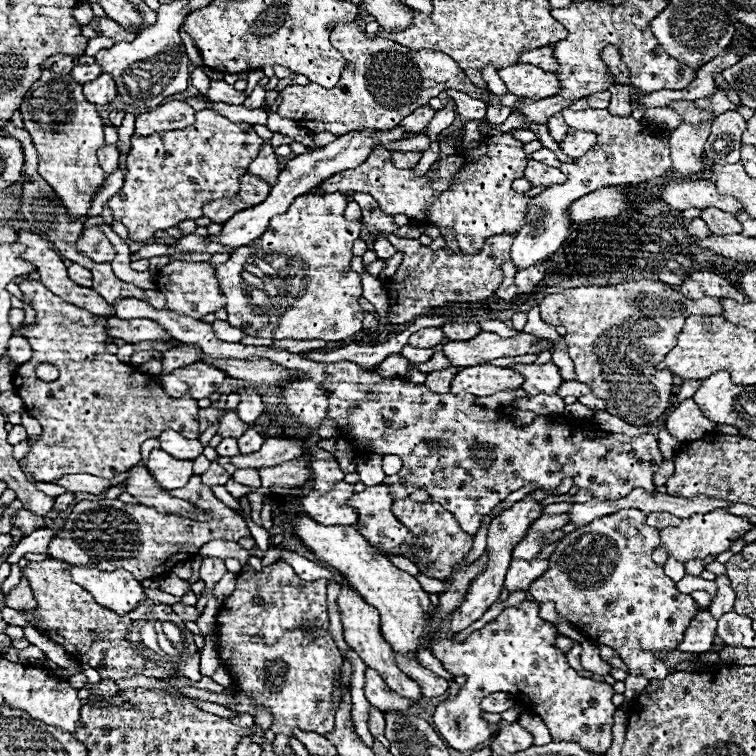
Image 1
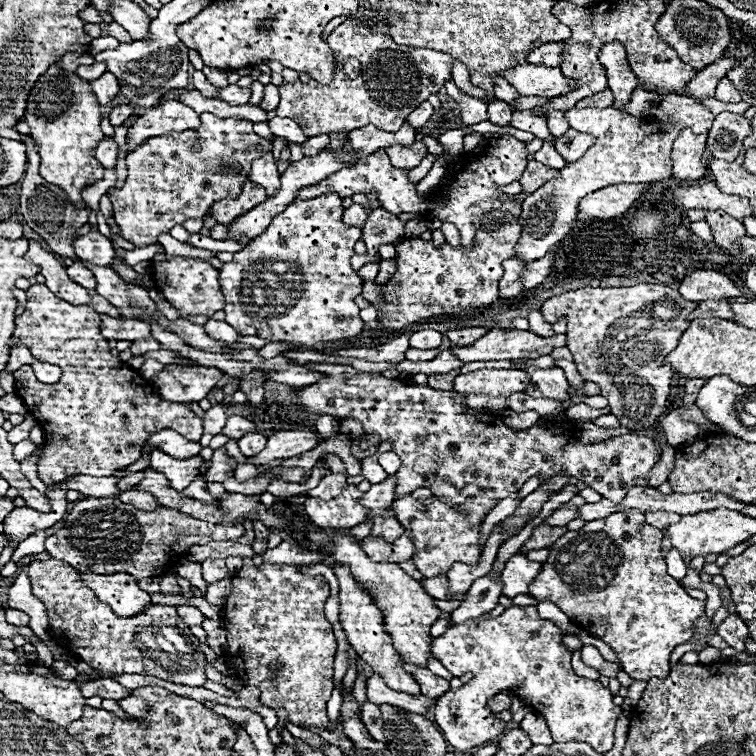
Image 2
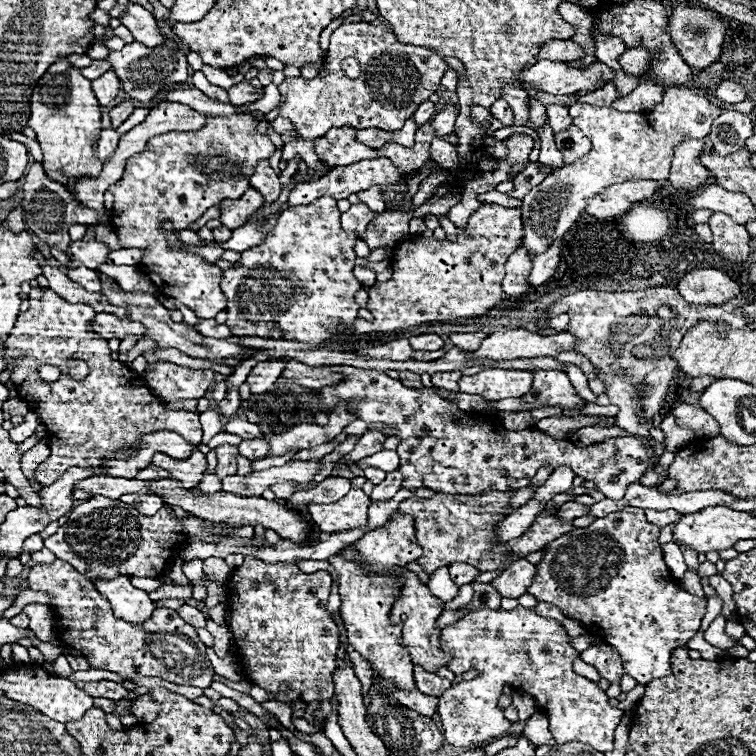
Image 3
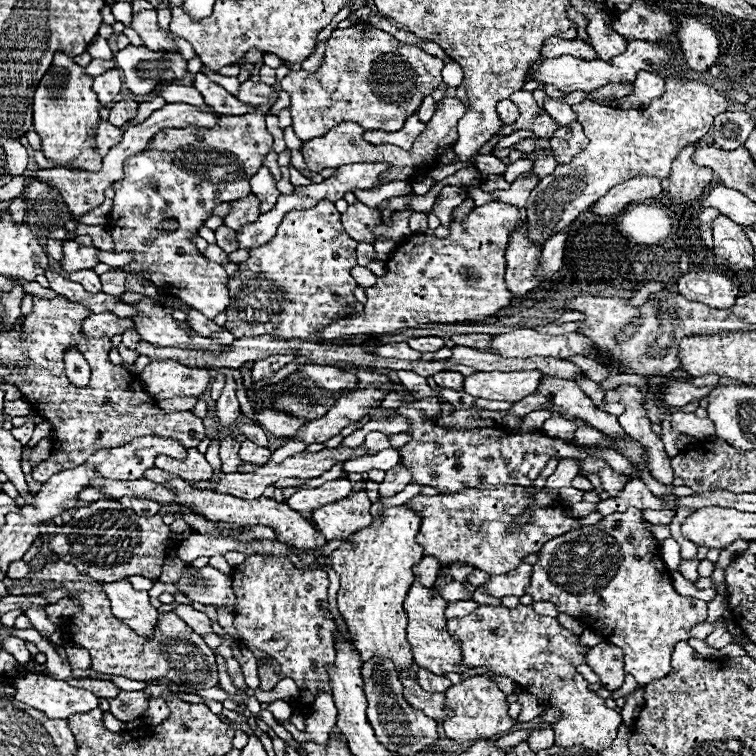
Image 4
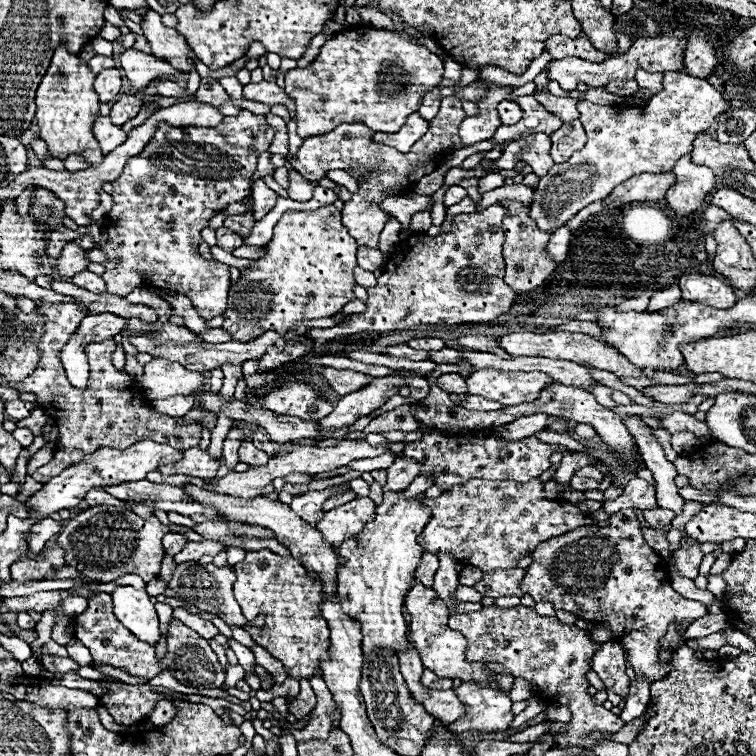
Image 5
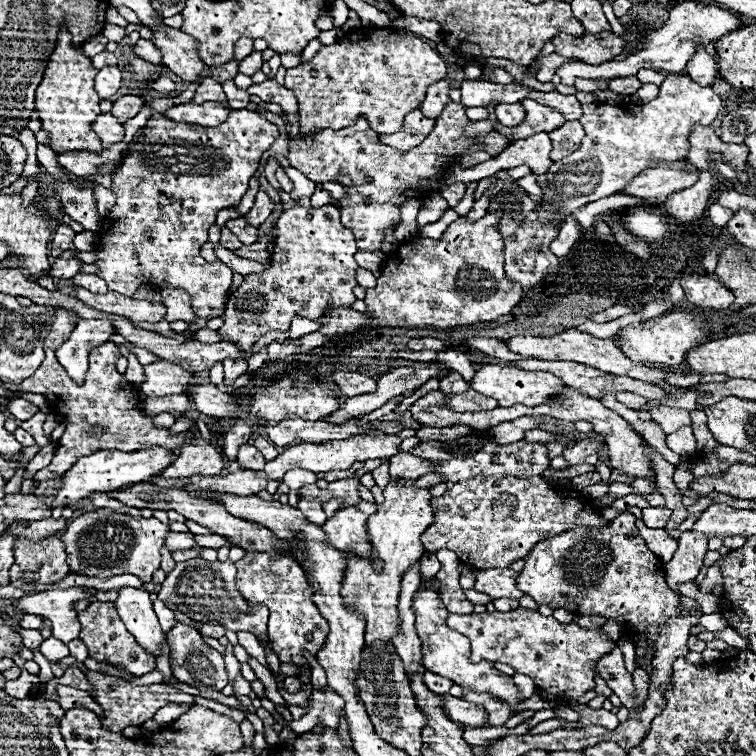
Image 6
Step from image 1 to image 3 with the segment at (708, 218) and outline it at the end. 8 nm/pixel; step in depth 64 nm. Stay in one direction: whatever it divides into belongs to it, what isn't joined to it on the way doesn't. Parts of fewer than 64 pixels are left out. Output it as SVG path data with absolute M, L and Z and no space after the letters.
M714 212L708 220L708 226L714 234L712 244L720 256L732 262L744 262L748 258L750 234L742 224L732 222L732 218L728 218L728 214L724 212Z

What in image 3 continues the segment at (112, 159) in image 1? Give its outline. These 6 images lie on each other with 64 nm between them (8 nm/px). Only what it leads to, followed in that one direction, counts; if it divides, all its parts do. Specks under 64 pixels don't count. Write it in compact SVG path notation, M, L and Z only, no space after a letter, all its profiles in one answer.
M112 128L110 130L102 130L102 134L98 138L98 158L102 162L106 162L112 156L112 152L116 150L116 146L118 146L116 130L112 130Z

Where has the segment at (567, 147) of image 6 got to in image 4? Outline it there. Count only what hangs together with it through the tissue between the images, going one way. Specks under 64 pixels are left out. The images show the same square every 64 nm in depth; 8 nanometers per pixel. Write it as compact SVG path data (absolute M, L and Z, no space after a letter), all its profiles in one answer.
M572 122L570 126L558 128L550 144L552 144L554 158L558 160L558 164L568 164L570 158L580 154L580 150L586 150L588 138L584 136L582 126L578 122Z

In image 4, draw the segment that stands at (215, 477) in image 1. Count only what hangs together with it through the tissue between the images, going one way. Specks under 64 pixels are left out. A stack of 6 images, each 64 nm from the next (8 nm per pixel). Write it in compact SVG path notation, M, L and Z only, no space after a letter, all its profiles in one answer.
M226 436L220 444L220 460L222 460L222 472L236 472L240 466L240 458L238 458L238 448L240 442L236 442L232 436Z

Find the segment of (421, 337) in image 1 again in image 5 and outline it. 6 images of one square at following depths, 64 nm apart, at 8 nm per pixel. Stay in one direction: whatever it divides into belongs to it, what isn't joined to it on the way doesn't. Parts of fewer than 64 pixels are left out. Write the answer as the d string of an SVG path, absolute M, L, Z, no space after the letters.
M414 338L408 340L408 346L414 350L442 350L446 344L440 338Z

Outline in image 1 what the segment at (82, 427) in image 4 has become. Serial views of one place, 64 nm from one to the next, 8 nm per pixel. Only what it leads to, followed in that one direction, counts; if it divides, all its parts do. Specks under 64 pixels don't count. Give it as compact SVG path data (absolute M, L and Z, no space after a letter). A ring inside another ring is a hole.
M24 280L20 290L26 296L30 290L32 308L36 310L36 324L30 328L20 328L32 346L32 358L16 368L12 382L14 390L24 400L28 414L38 418L42 424L40 438L30 442L30 452L19 461L24 472L42 482L52 482L64 474L78 472L88 472L92 476L112 480L140 462L140 446L144 440L158 438L164 430L176 430L186 438L198 438L198 402L194 398L170 398L160 386L160 374L148 376L134 366L120 362L106 350L104 342L94 342L88 338L92 336L92 324L104 324L104 316L88 314L86 310L64 302L36 280ZM38 364L56 366L60 376L52 382L40 380L34 374Z

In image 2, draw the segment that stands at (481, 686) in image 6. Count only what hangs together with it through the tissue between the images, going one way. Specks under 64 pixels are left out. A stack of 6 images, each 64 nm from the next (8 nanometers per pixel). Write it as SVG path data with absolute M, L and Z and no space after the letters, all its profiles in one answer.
M308 524L304 528L306 540L314 548L326 548L330 554L328 558L332 558L336 564L348 566L352 570L354 580L374 598L374 604L384 614L384 628L390 634L390 638L394 638L392 646L400 652L400 656L410 664L426 666L426 660L432 656L430 644L434 640L430 636L430 626L440 616L440 608L434 604L434 598L430 594L426 594L422 584L418 580L414 580L412 576L408 576L398 564L370 562L370 558L364 554L364 550L360 546L360 540L354 540L352 536L348 536L344 532L346 530L326 530L316 524Z

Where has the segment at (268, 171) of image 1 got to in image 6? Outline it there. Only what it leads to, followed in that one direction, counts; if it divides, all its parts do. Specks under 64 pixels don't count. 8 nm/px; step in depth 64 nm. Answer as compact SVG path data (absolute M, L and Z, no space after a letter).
M260 188L260 190L258 190L258 194L256 194L254 208L246 214L246 220L248 220L252 226L256 226L256 228L258 228L258 226L260 226L260 224L270 216L272 208L274 208L272 198L264 192L264 188Z

